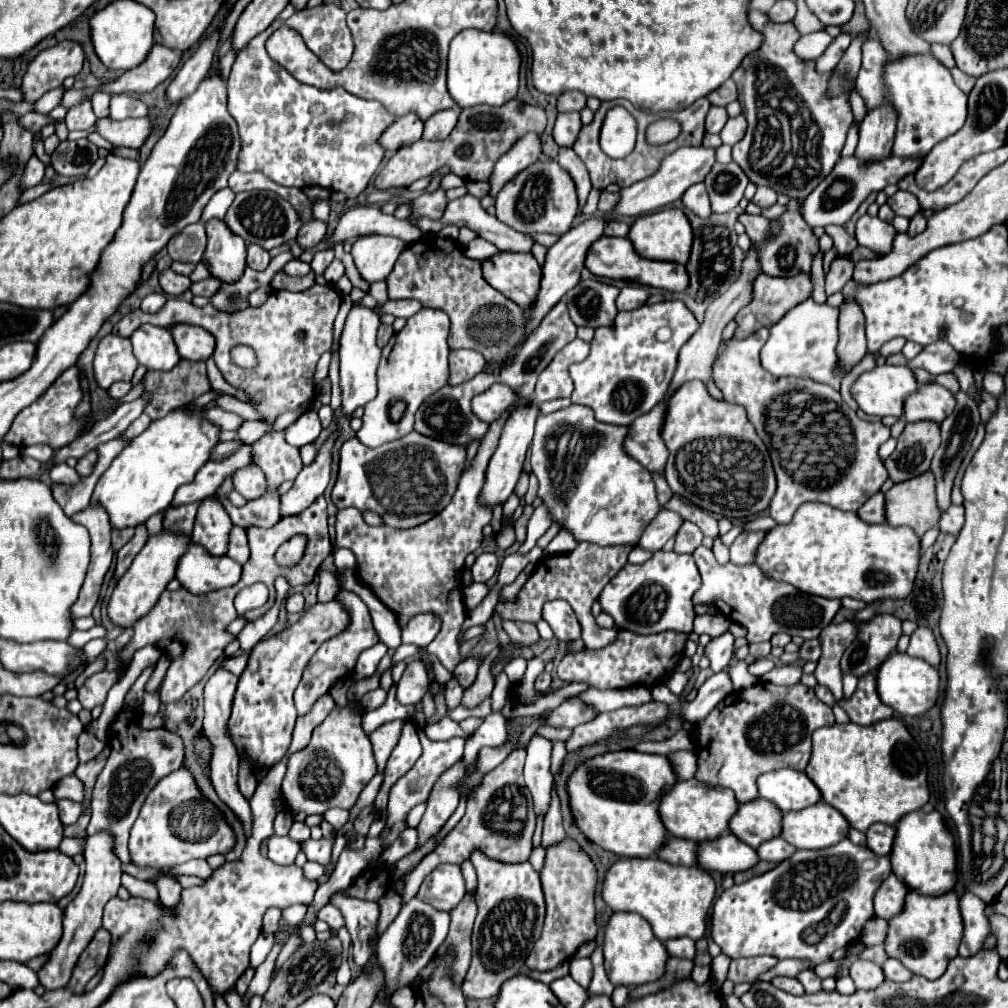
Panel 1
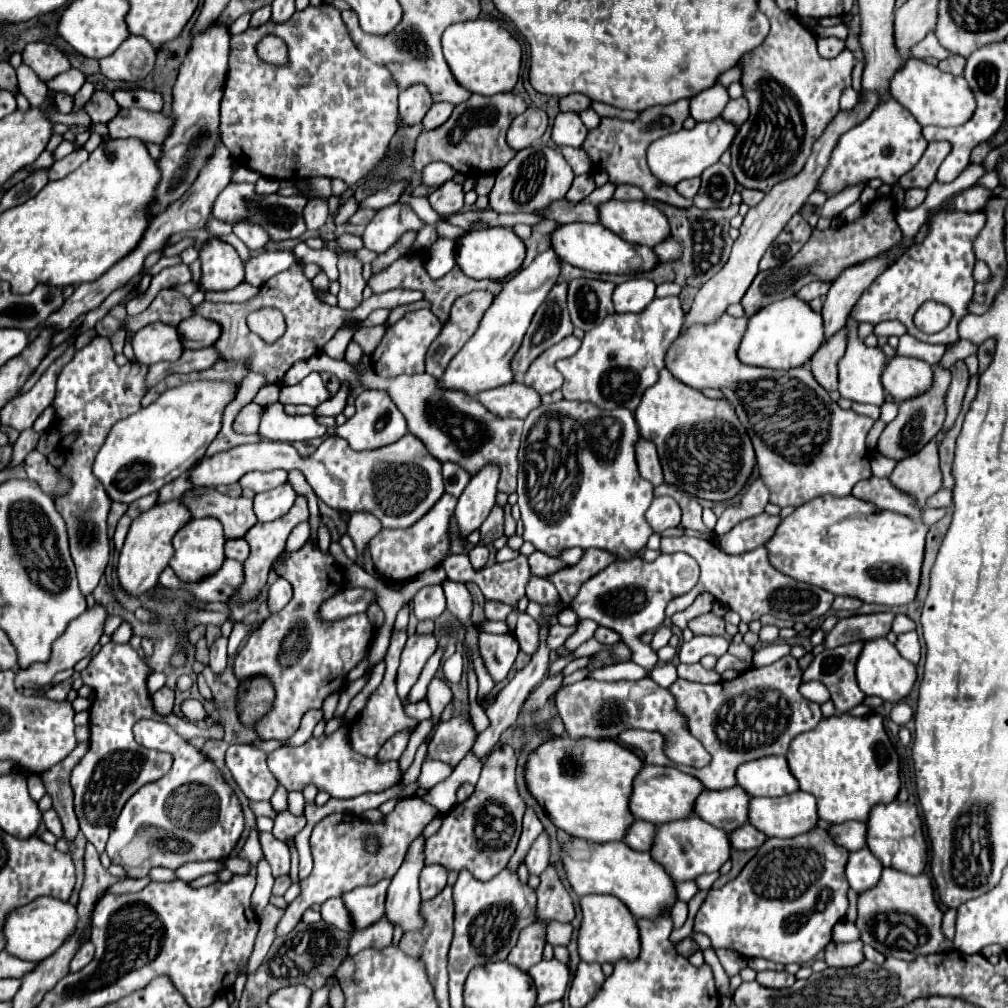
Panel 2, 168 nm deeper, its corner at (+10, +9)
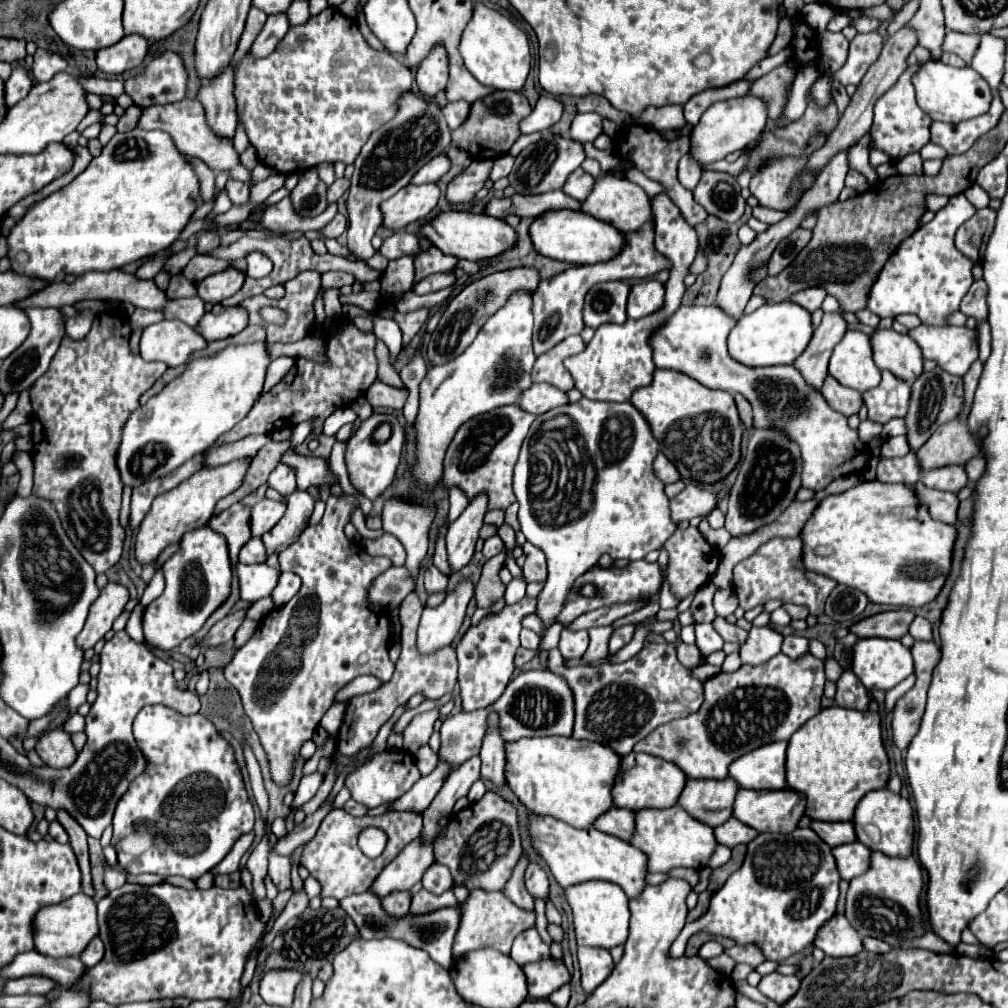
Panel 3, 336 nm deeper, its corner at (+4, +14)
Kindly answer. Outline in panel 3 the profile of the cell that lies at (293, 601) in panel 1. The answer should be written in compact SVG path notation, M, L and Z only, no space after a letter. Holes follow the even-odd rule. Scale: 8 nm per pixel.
M282 573L278 579L278 585L272 591L274 607L286 605L298 591L300 591L300 577L294 573Z

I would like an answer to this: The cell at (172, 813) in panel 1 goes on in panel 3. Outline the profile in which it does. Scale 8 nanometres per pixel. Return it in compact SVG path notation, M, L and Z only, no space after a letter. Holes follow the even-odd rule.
M148 705L136 715L134 737L148 759L148 769L132 781L114 811L112 847L118 853L118 861L132 875L156 873L196 879L218 865L232 845L254 827L254 807L250 805L234 751L206 717L184 717L162 705Z

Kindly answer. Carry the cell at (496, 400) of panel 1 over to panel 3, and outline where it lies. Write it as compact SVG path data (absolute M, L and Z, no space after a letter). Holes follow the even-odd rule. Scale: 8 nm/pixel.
M532 383L530 389L526 389L526 393L522 393L522 397L518 399L520 409L526 409L532 415L542 415L564 403L568 403L566 393L546 383Z

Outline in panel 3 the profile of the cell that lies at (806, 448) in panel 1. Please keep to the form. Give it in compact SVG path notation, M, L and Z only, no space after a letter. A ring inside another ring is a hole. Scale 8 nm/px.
M718 305L680 307L650 341L654 347L656 367L680 371L708 389L744 395L754 409L754 429L778 429L800 447L802 487L806 489L818 493L834 479L866 469L872 455L868 445L860 441L858 429L850 429L848 419L842 417L842 413L830 409L822 393L818 389L810 389L794 365L746 367L730 357L726 339L734 325L734 317L722 313Z

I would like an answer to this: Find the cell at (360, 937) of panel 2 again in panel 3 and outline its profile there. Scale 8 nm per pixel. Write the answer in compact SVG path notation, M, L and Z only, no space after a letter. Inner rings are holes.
M390 893L388 897L382 899L382 909L386 909L386 913L390 913L394 919L402 919L408 915L408 907L410 907L410 893Z

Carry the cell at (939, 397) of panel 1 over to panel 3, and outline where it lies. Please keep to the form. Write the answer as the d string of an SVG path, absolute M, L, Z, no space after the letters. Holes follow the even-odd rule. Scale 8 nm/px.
M878 329L872 335L872 349L878 369L886 369L906 383L924 373L922 349L908 335L900 335L894 329Z

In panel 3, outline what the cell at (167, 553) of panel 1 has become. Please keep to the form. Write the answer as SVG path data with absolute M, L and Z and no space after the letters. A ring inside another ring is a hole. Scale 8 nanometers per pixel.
M240 459L240 461L232 461L232 463L226 463L226 465L220 465L220 467L200 469L190 479L186 479L184 483L180 483L176 489L158 495L154 499L150 511L146 513L144 521L140 523L140 529L138 529L138 535L136 535L136 545L134 545L136 561L140 565L156 563L158 557L160 557L160 553L168 545L176 545L186 531L192 531L196 527L206 525L208 519L214 513L216 503L222 497L230 495L234 489L240 487L242 477L244 477L244 473L248 469L248 463L250 461Z

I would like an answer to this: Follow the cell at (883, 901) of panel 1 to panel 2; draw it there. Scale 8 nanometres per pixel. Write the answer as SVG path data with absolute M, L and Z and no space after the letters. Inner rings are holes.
M862 848L862 850L850 852L846 862L846 880L850 888L856 892L870 890L880 880L880 870L882 866L876 860L876 856L868 848Z

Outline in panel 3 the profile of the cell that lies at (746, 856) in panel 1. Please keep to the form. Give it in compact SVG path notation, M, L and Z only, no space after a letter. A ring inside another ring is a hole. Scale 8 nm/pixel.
M680 805L668 809L642 809L636 811L636 831L630 839L634 847L648 855L648 871L650 873L668 873L676 867L692 867L700 871L708 865L714 855L718 841L714 837L714 829L704 825L702 821L690 817Z

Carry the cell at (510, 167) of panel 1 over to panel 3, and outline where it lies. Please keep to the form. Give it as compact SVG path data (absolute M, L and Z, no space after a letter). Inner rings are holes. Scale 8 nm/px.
M540 97L532 113L520 121L520 133L550 129L562 115L562 105L552 97Z

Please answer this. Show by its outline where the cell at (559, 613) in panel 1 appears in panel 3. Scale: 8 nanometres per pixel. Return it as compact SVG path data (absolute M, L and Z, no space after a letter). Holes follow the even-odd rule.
M524 543L524 555L526 555L526 563L524 563L524 577L528 583L532 581L546 581L546 557L544 553L530 545L530 543Z

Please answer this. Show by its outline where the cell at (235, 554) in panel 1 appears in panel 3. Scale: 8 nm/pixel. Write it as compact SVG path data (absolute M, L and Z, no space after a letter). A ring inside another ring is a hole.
M252 537L242 549L240 549L240 555L238 555L242 563L264 563L266 561L266 549L264 549L264 543L262 539L258 537Z

